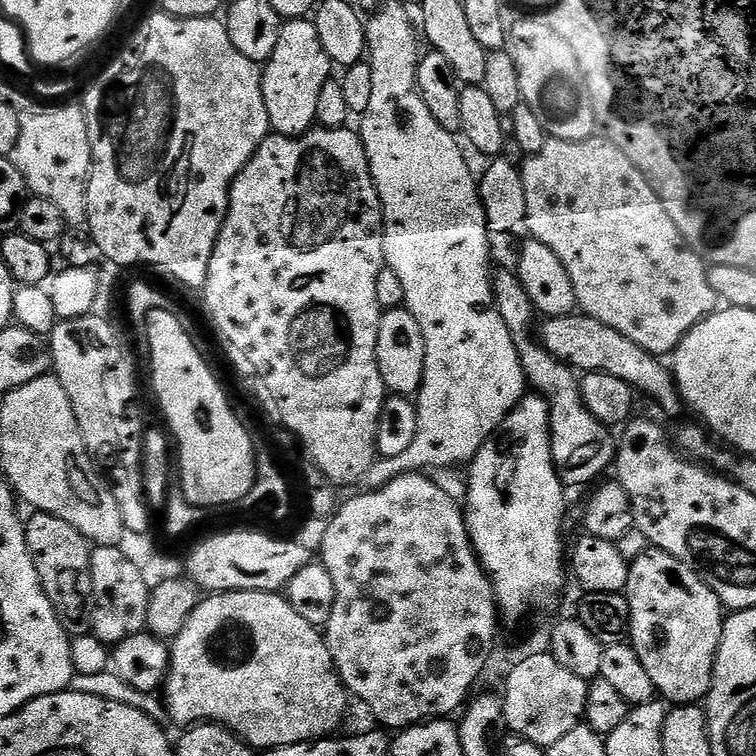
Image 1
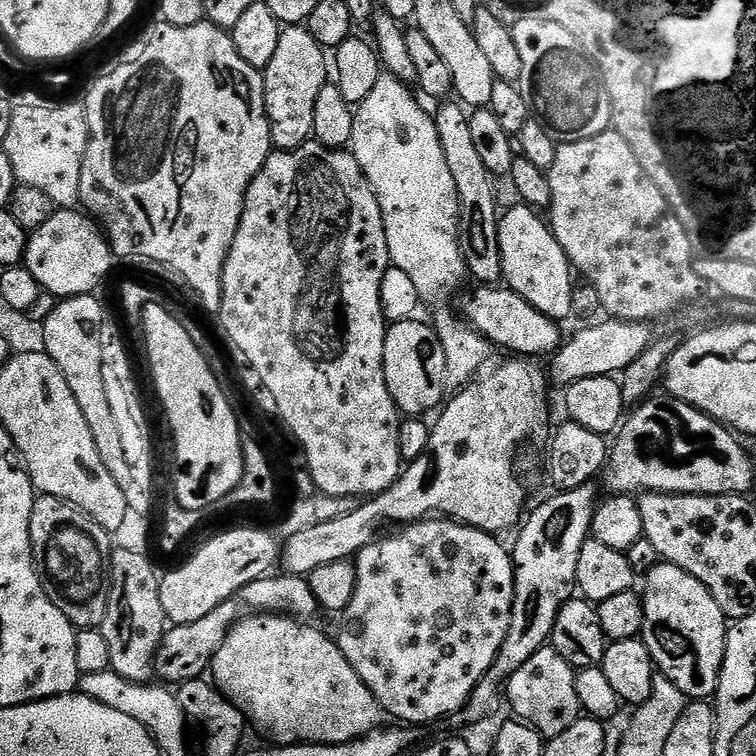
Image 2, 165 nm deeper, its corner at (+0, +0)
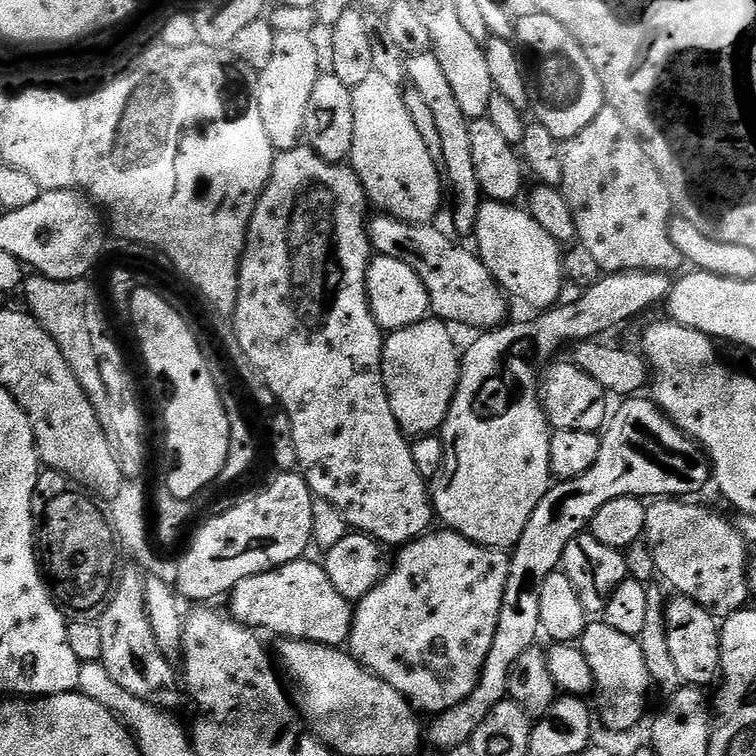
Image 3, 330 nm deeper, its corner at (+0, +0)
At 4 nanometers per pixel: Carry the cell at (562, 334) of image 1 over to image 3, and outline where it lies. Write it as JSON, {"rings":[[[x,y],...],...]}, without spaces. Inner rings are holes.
{"rings":[[[376,214],[368,225],[368,237],[376,256],[398,258],[409,264],[426,286],[431,311],[449,325],[465,324],[468,328],[496,330],[508,316],[509,297],[496,279],[486,270],[475,251],[467,252],[455,244],[451,235],[439,232],[436,226],[407,225],[391,216]]]}

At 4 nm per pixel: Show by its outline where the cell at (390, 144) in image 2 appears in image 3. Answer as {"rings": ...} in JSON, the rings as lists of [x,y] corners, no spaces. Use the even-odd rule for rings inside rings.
{"rings":[[[373,82],[363,89],[359,89],[352,97],[354,102],[354,146],[350,157],[350,167],[356,173],[360,180],[360,185],[364,187],[364,193],[368,195],[369,205],[377,213],[385,216],[391,216],[395,220],[403,221],[407,225],[428,226],[433,223],[432,220],[440,212],[440,180],[442,184],[442,172],[438,165],[434,162],[434,158],[430,158],[430,150],[426,150],[426,142],[422,142],[422,134],[418,134],[418,129],[414,126],[414,121],[410,118],[410,110],[406,110],[406,102],[404,101],[404,92],[399,88]]]}

